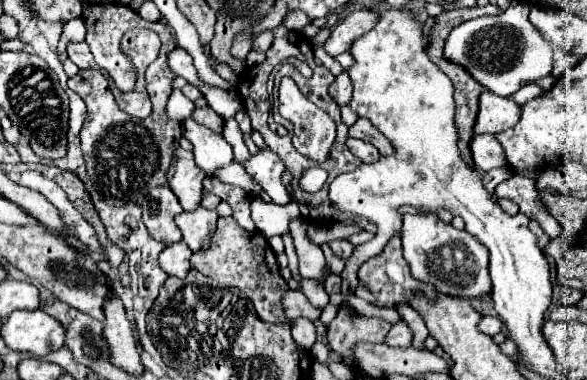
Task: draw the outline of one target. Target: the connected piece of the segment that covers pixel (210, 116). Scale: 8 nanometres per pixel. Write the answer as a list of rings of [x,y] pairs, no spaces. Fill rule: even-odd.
[[[206,106],[206,108],[196,108],[194,114],[192,114],[192,118],[194,118],[198,124],[202,124],[202,126],[206,126],[206,128],[218,132],[218,134],[222,132],[224,120],[222,120],[222,116],[218,116],[210,106]]]

